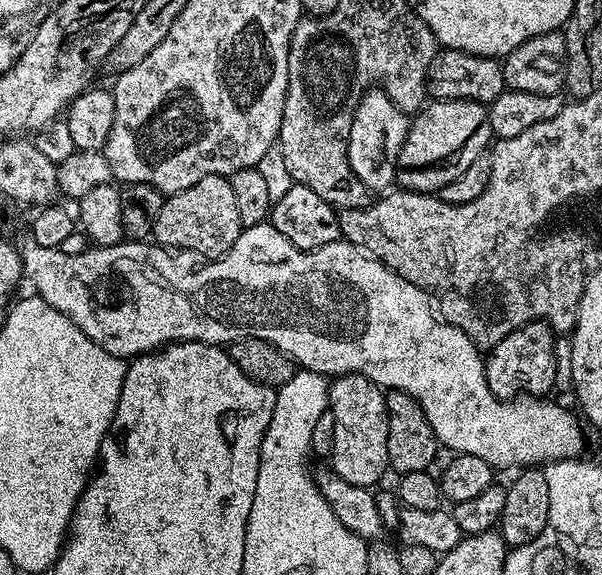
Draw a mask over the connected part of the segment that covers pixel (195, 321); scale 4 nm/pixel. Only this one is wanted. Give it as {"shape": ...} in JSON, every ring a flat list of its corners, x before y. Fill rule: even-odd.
{"shape":[[267,221,260,225,243,227,232,249,228,249,223,255,210,258,197,255,195,251,163,247,154,241,121,241,110,247,94,245,82,255,66,255,57,247,41,247,36,245,36,241,32,238,23,239,23,243,20,243,22,270,28,283,30,279,31,285,38,290,35,291,37,298,48,301,48,305,52,305,60,313,67,315,93,343,100,345,118,359,130,361,139,355,157,351,172,343,229,345,237,339,260,338,282,351,303,371,315,371,327,377,337,377,346,375,350,371,357,371,359,375,368,377,383,389,408,393,420,405,420,409,424,409,424,417,428,417,428,425,432,425,434,435,443,448,451,447,451,452,480,457,480,461,488,461,488,465,495,469,501,469,501,467,526,469,531,465,546,465,542,463,550,463,553,459,574,459,582,451,583,424,577,414,574,416,568,408,561,407,558,403,549,403,551,400,546,397,520,395,512,399,498,399,494,396,492,389,488,389,486,364,480,354,480,348,460,328,453,327,451,323,447,323,445,319,436,314,436,307,431,296,416,285,412,285,412,281,404,281,404,277,397,275,391,267,384,266,364,249,347,243,343,238,328,245,320,245,320,249,301,251,299,247,292,245,292,241,288,241,288,237,284,237,284,233,280,233]]}

